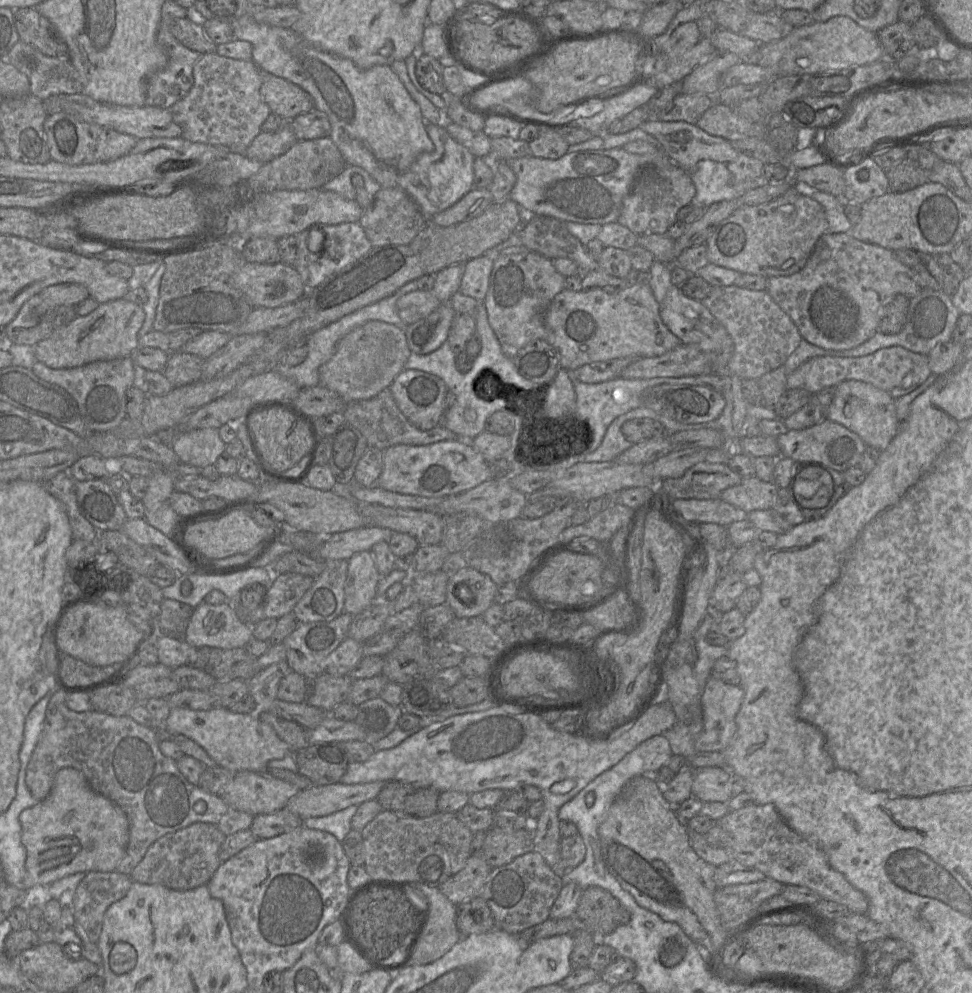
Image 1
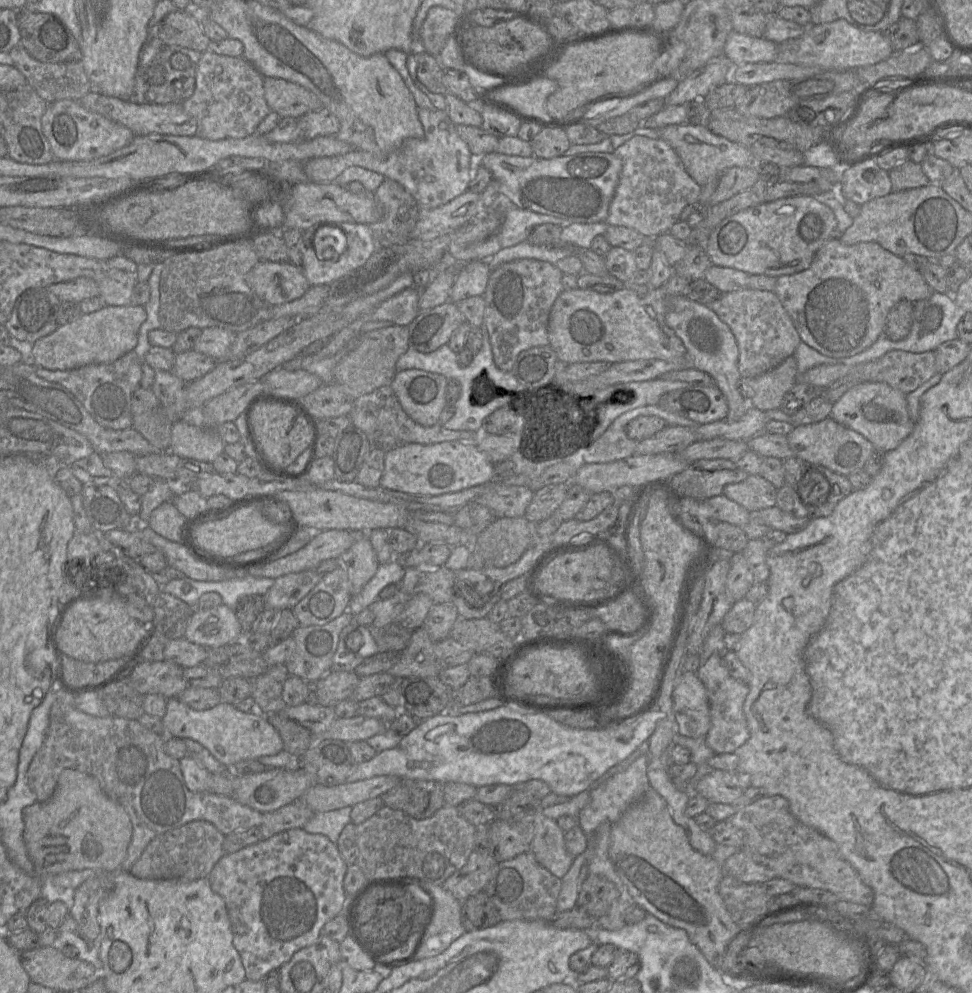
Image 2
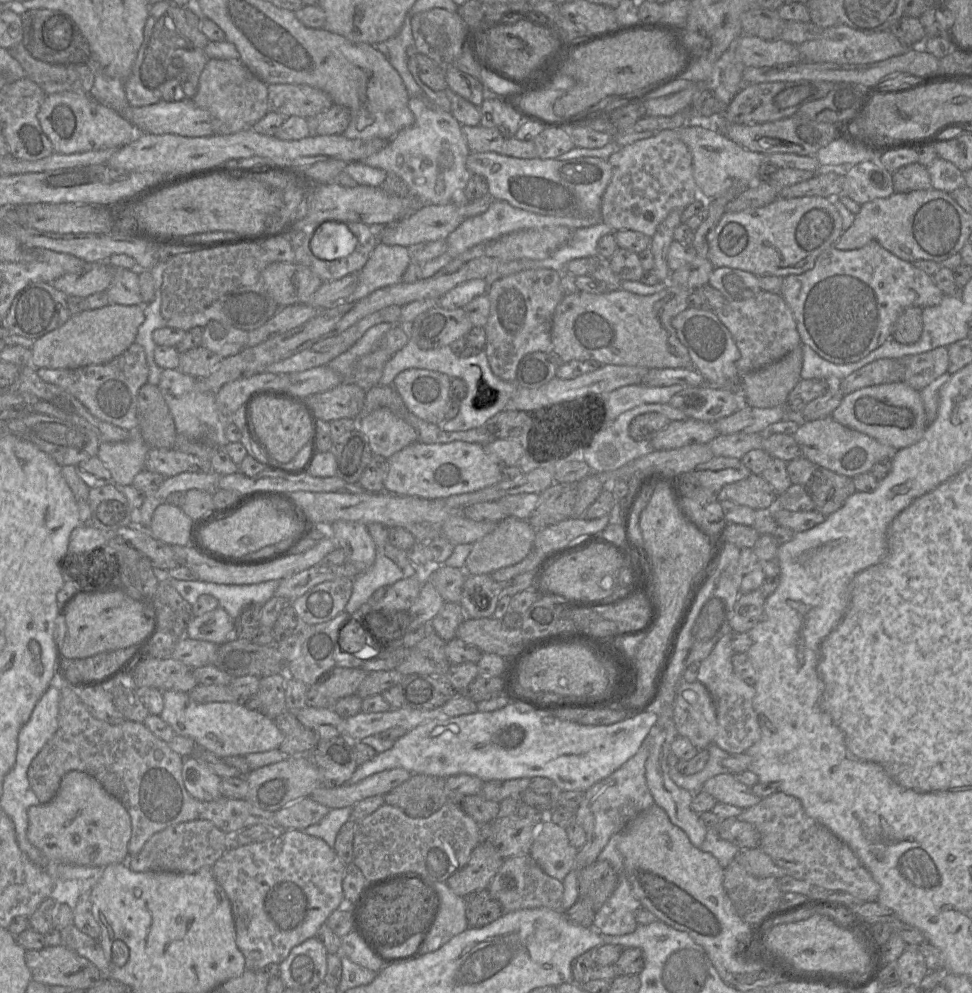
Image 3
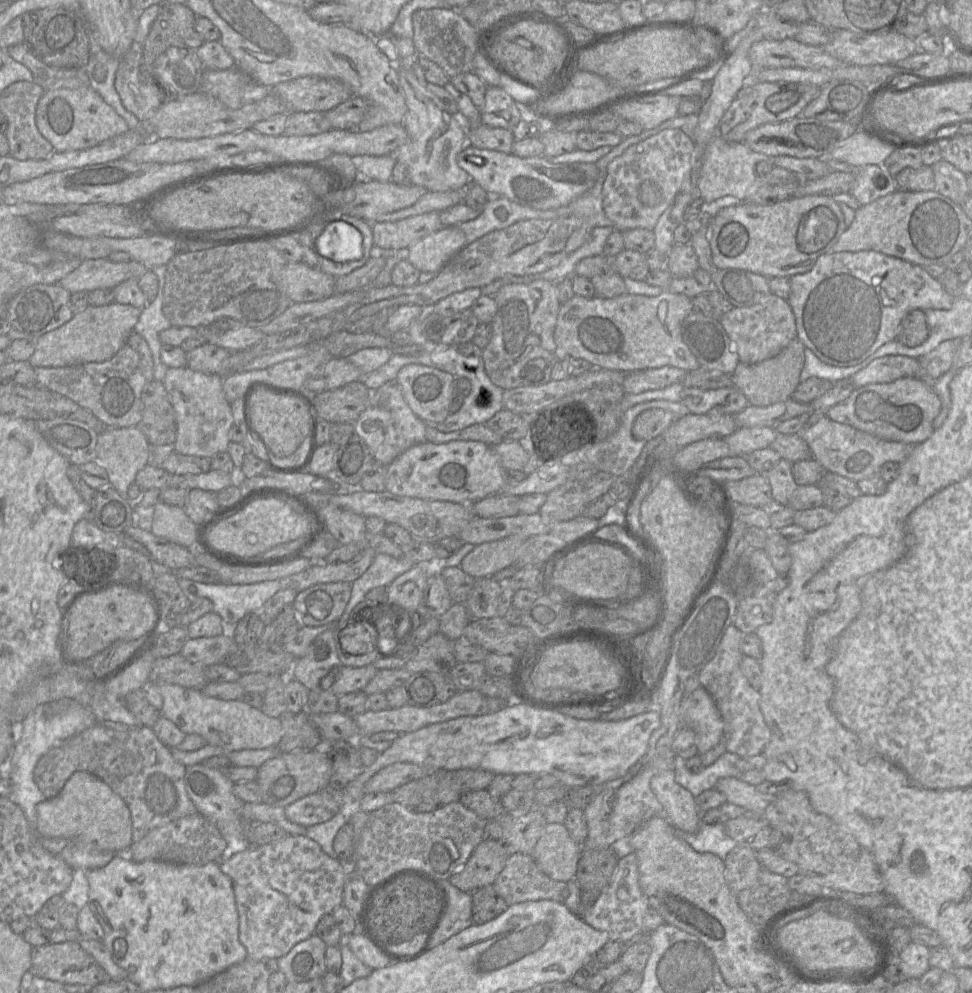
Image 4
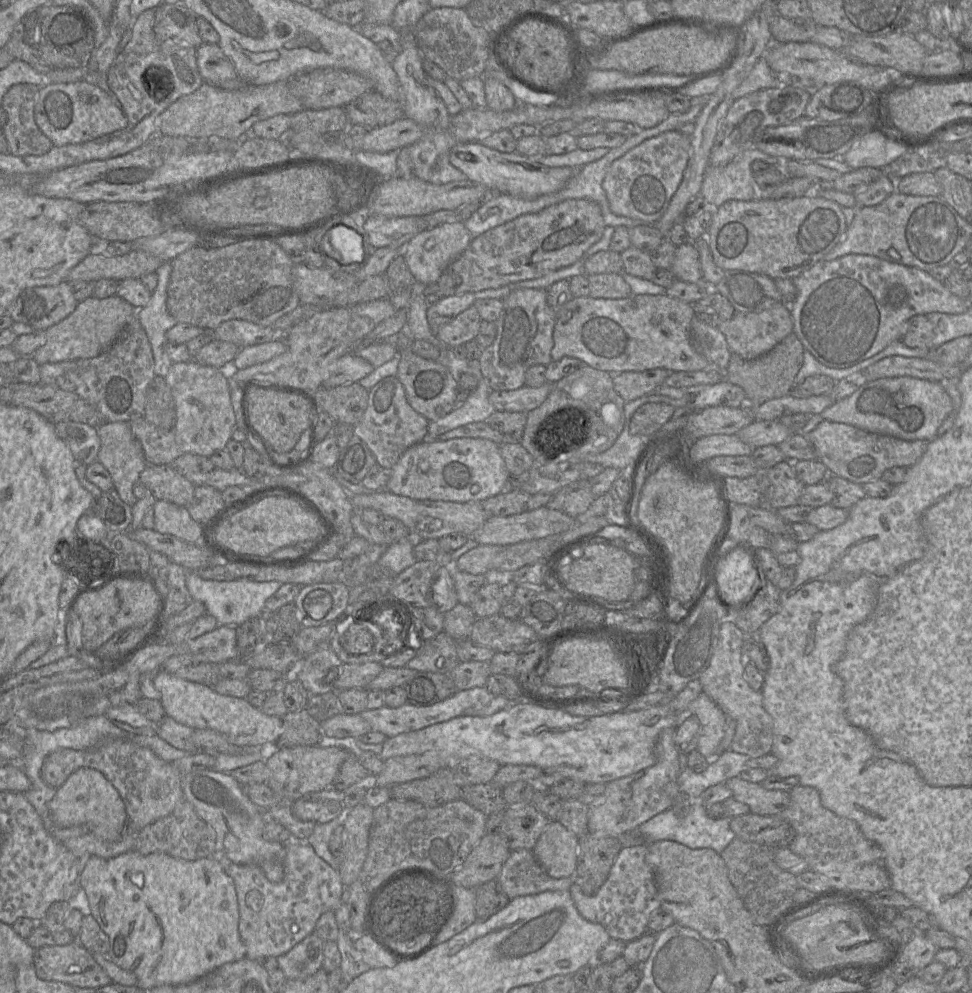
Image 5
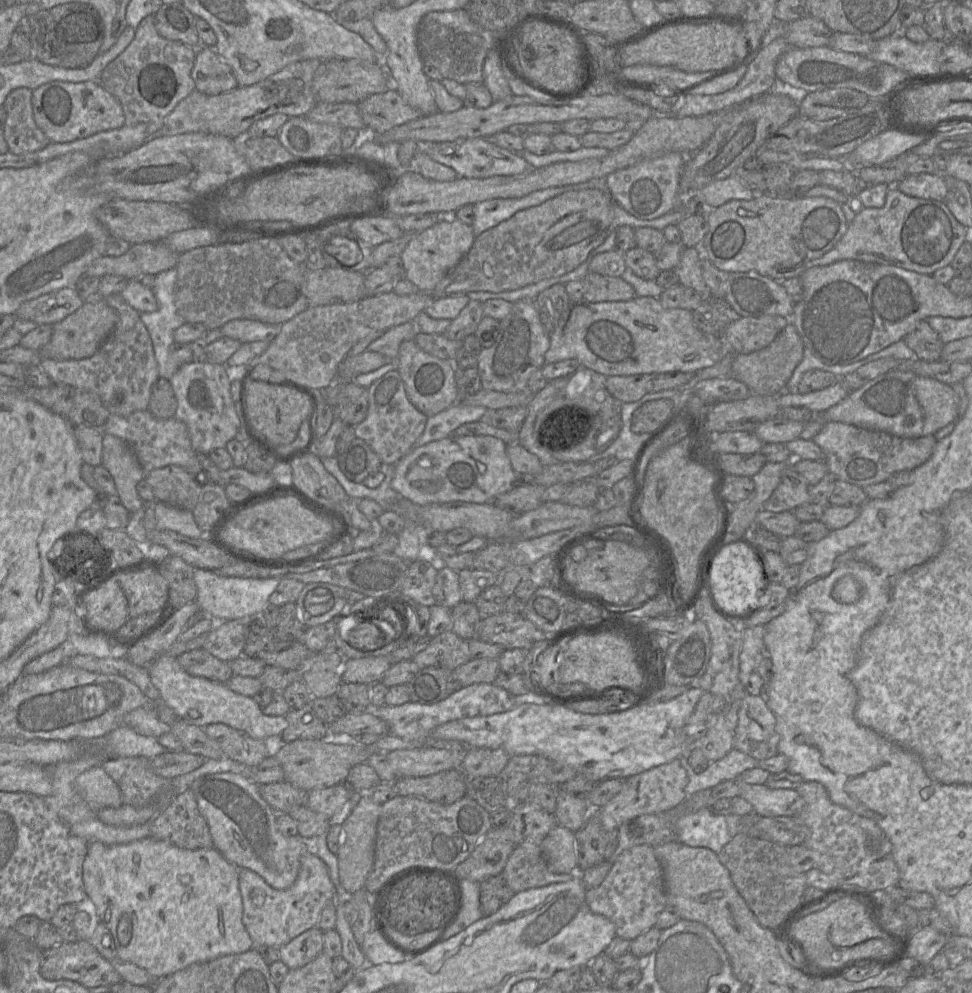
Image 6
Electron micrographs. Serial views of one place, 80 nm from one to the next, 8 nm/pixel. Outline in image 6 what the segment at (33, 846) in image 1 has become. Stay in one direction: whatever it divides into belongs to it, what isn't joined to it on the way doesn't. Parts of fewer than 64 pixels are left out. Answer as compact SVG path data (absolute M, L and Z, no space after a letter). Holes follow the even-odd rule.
M100 765L93 766L92 768L79 774L75 782L76 790L79 796L94 811L104 807L119 808L123 804L120 789Z

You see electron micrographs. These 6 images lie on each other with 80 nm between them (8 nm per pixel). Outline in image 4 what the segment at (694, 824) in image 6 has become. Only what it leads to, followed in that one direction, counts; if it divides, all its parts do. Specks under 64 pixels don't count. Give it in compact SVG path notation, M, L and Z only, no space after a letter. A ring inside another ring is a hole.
M702 822L696 833L675 829L675 834L686 841L695 851L713 853L723 861L727 854L738 844L725 833L723 823L706 824Z

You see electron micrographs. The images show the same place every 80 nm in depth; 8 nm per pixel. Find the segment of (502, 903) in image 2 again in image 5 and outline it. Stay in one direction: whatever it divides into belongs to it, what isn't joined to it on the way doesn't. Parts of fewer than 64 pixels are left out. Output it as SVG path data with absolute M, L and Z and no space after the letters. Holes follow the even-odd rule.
M527 849L511 851L497 879L510 900L545 891L567 891L575 882L574 877L550 877Z

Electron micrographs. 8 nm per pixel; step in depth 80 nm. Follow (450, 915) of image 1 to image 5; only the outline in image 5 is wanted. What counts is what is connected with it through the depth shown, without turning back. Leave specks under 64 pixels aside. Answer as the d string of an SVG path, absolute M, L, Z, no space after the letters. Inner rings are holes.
M450 880L449 889L454 893L453 912L440 933L437 932L432 939L432 947L449 940L477 921L474 889L457 886Z

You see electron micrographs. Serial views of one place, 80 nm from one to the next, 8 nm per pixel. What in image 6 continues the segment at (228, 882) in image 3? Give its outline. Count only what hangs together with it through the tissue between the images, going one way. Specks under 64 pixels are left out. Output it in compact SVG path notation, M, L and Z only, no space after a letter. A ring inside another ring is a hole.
M312 851L300 859L298 876L293 885L278 890L252 870L238 868L239 888L243 902L243 924L248 931L253 949L262 946L280 948L301 933L317 927L321 912L328 901L335 900L336 888L325 863Z

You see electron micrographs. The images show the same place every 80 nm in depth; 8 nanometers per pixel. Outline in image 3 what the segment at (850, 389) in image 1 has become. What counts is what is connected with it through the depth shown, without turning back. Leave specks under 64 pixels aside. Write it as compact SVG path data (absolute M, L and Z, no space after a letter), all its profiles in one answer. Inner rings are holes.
M904 381L869 386L844 395L831 417L844 427L897 450L917 443L926 429L926 414L920 393Z

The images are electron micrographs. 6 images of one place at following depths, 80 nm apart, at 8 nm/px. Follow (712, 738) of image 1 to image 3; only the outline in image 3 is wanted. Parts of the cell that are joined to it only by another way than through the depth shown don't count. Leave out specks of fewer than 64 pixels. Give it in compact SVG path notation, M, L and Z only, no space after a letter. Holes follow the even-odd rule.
M731 631L721 637L710 655L700 663L697 677L708 689L716 708L718 732L714 743L729 754L739 754L745 753L760 739L761 730L753 708L756 690L754 686L748 685L738 677L733 670L732 656L735 653L732 648L733 633L741 632Z

